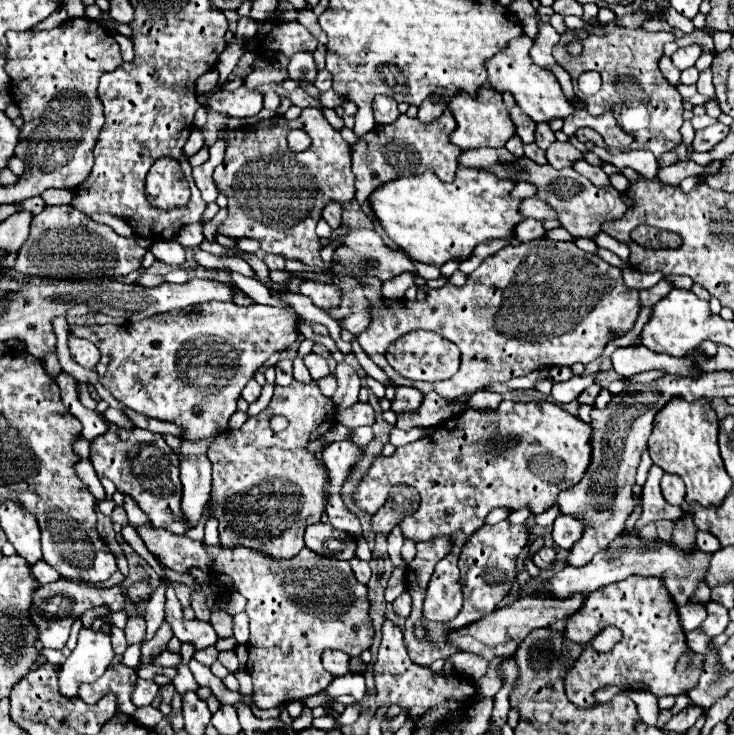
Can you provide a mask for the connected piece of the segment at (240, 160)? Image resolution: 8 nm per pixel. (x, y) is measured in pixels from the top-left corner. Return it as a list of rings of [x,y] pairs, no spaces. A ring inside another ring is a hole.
[[[303,108],[301,116],[297,120],[287,120],[283,116],[261,120],[259,130],[247,130],[239,128],[235,136],[231,136],[231,142],[227,146],[225,160],[215,168],[213,172],[217,188],[229,198],[229,216],[219,226],[219,234],[225,234],[229,238],[253,238],[261,244],[265,252],[273,252],[285,258],[301,260],[307,266],[329,270],[331,264],[325,264],[319,256],[319,238],[315,234],[315,224],[321,218],[321,210],[329,200],[345,202],[355,196],[355,176],[351,172],[351,150],[349,144],[341,138],[339,130],[335,130],[321,110],[317,108]],[[291,128],[303,128],[311,136],[311,146],[305,152],[291,152],[287,146],[287,132]],[[237,138],[247,138],[243,144],[235,144]]]

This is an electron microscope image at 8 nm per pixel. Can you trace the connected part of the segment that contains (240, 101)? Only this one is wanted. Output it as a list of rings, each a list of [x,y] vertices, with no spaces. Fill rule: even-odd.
[[[245,86],[233,92],[203,92],[198,101],[202,106],[209,106],[211,110],[225,114],[227,118],[251,118],[263,108],[263,94],[259,94],[257,90],[247,90]]]

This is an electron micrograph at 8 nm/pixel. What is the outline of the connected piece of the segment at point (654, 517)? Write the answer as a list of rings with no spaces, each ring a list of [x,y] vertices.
[[[651,466],[649,474],[647,474],[647,482],[643,486],[643,514],[637,520],[634,533],[637,534],[647,524],[647,522],[657,522],[661,518],[665,520],[677,520],[681,516],[681,508],[679,506],[671,506],[663,500],[659,482],[661,482],[663,470],[659,466]]]

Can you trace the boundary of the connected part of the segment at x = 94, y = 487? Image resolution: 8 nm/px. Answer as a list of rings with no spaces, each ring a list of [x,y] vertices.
[[[79,460],[79,462],[75,464],[75,472],[77,472],[77,476],[87,484],[89,492],[91,492],[97,500],[105,500],[103,486],[101,486],[97,474],[95,474],[95,468],[89,464],[89,460]]]

